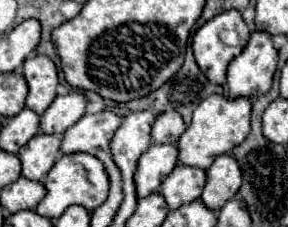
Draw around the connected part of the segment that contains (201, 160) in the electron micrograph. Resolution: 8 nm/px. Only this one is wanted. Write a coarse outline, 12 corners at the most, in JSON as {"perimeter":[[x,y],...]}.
{"perimeter":[[206,97],[178,141],[180,163],[208,169],[250,133],[248,97]]}

